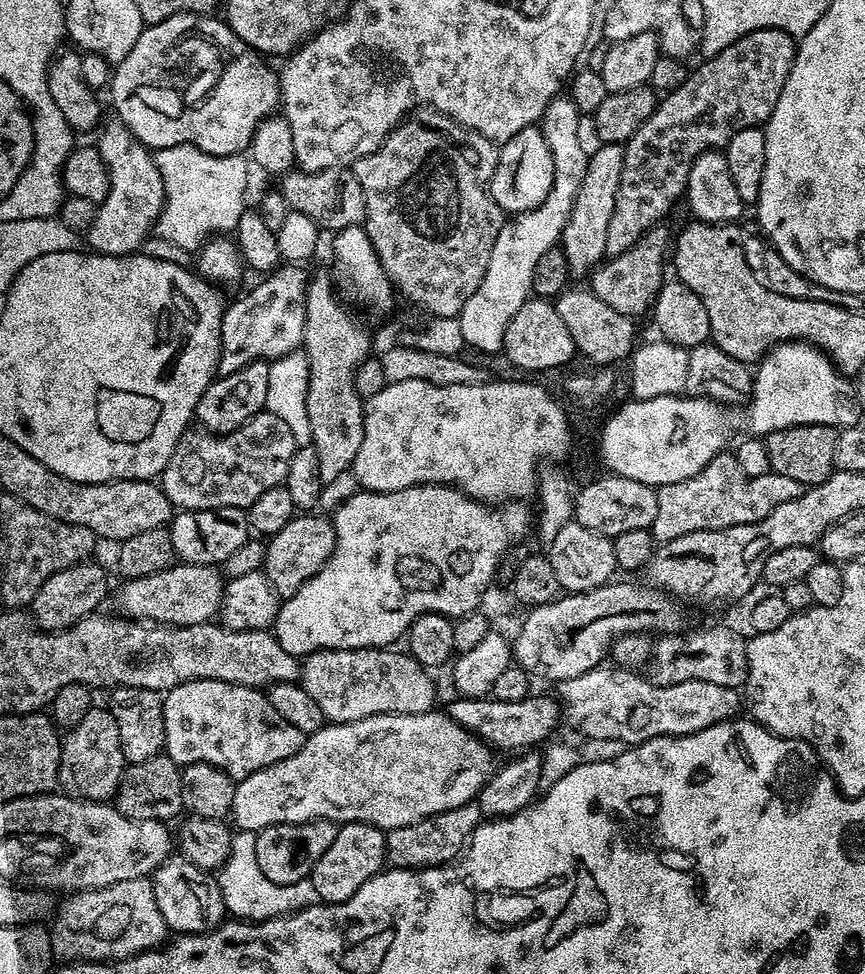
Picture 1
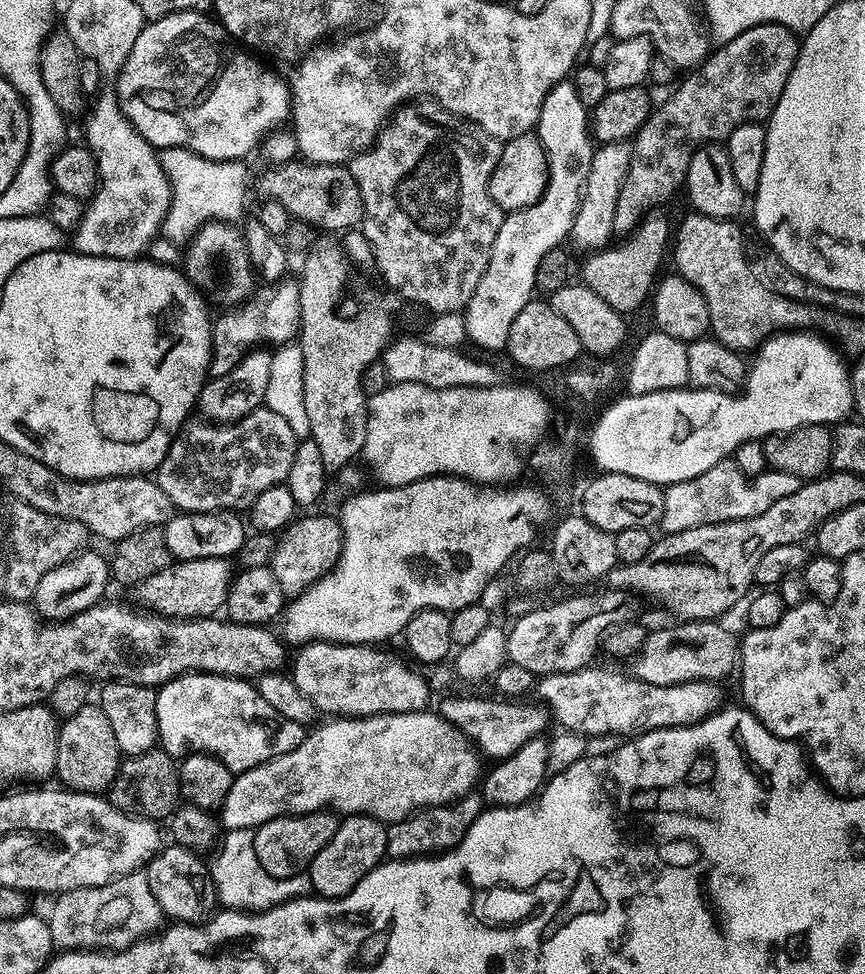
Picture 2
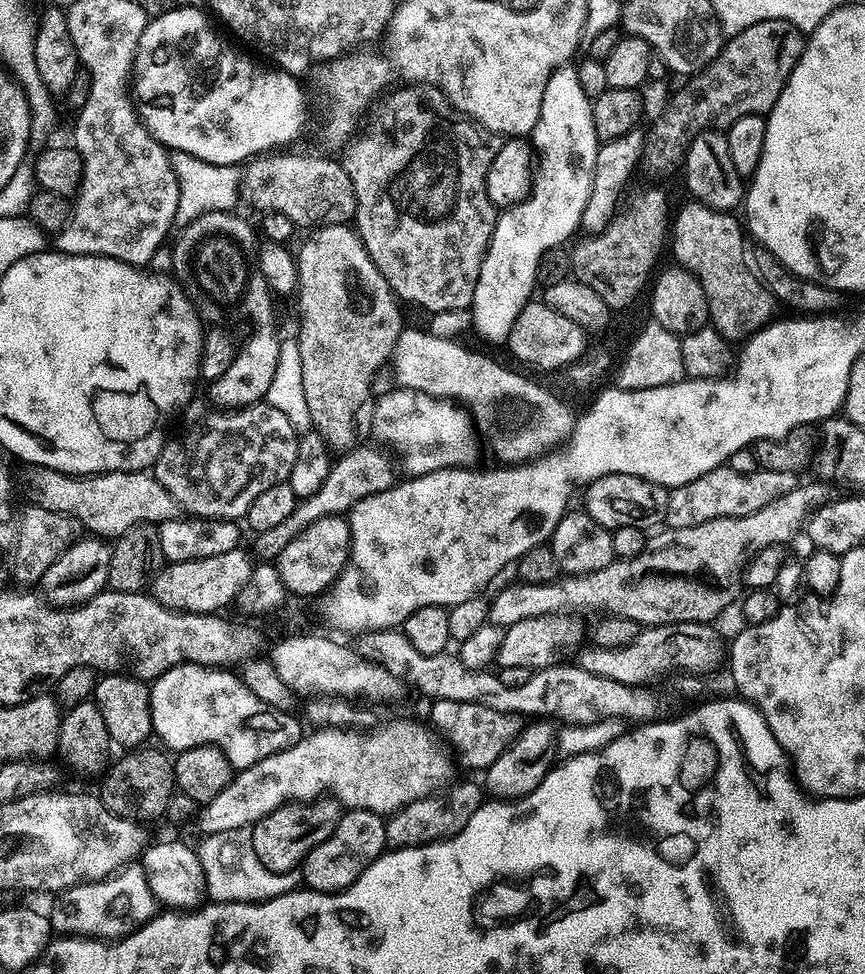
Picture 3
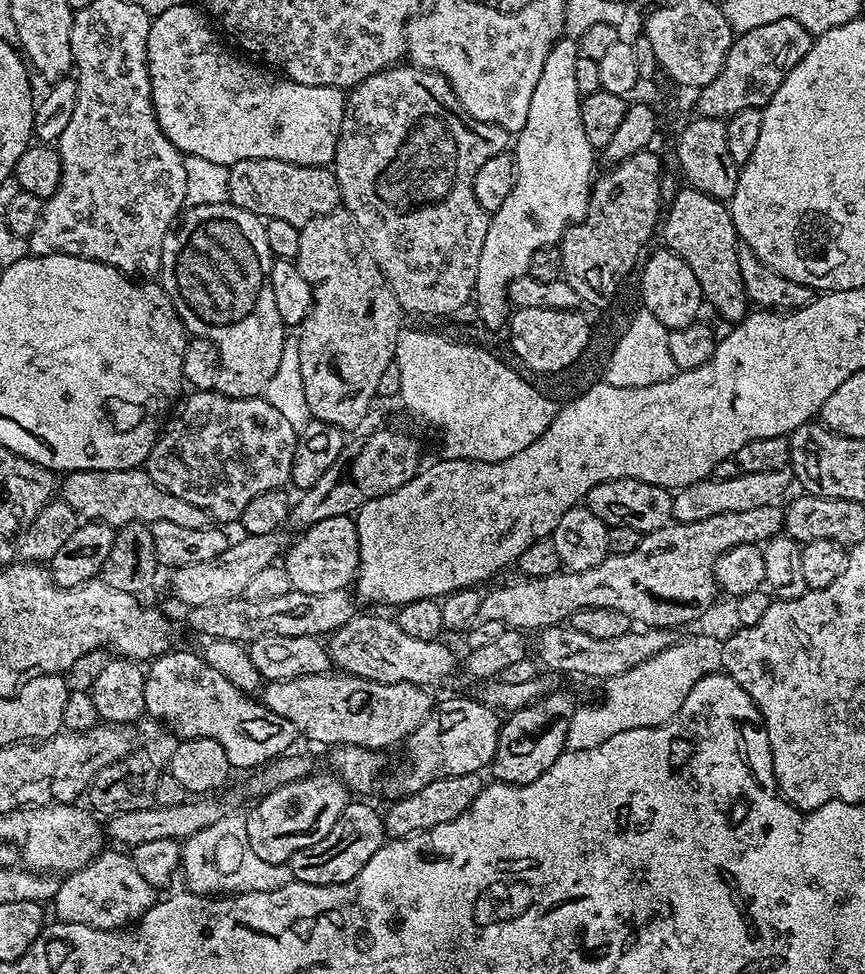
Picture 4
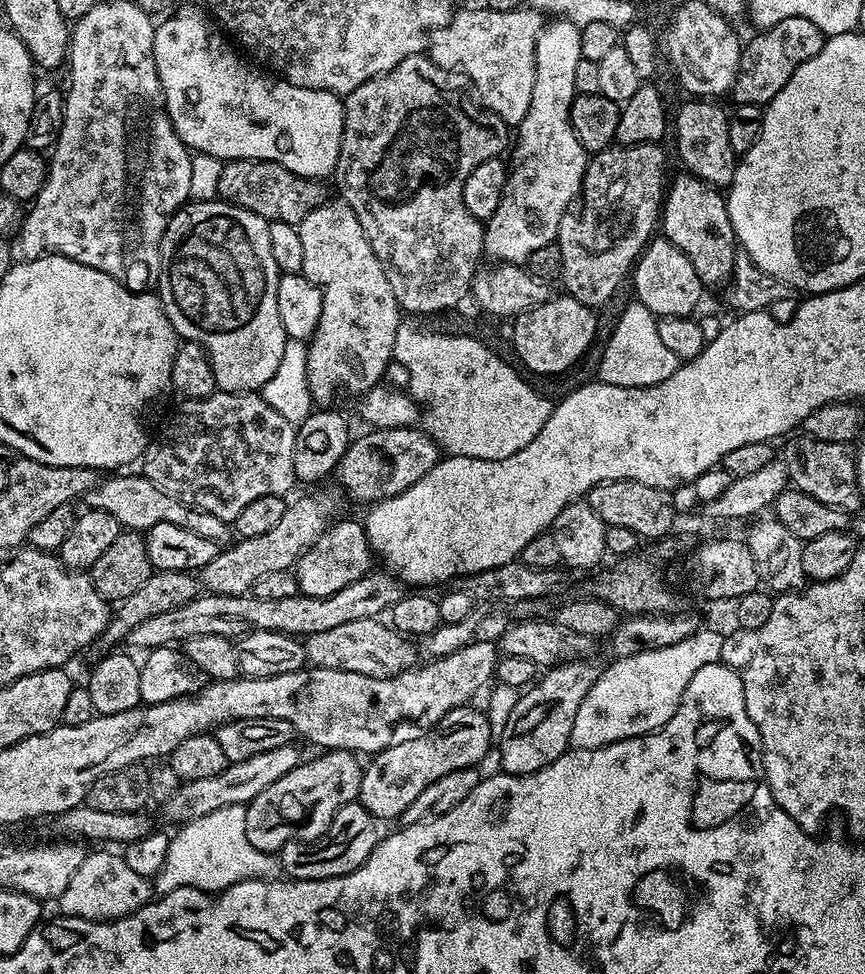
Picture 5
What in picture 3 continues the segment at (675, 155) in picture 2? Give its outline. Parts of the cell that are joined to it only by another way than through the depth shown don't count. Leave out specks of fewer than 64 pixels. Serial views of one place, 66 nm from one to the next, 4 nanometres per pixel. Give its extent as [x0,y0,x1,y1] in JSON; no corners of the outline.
[644,20,805,172]

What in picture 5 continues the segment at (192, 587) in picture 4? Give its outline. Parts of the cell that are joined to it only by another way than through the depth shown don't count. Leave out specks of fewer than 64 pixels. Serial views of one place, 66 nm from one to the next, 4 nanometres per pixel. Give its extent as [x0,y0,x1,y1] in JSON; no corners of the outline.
[198,496,330,596]

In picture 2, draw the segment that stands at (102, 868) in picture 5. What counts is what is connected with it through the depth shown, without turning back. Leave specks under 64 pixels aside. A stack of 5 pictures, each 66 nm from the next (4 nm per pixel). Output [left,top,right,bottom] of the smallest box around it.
[46,871,161,950]

